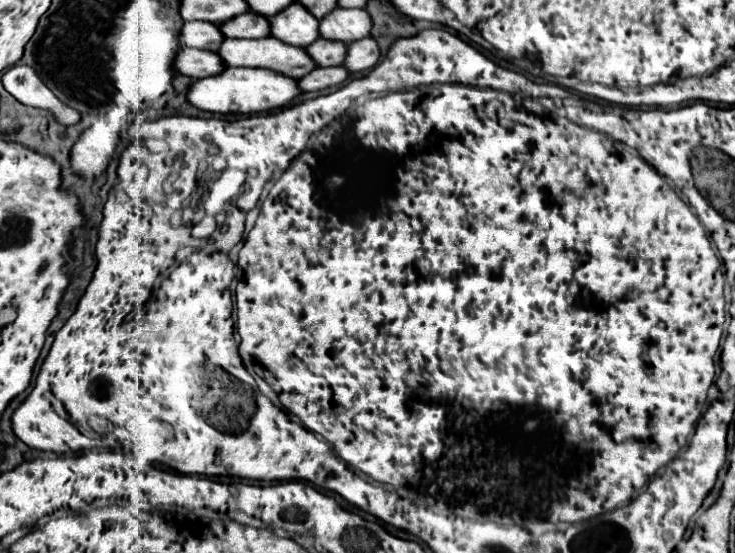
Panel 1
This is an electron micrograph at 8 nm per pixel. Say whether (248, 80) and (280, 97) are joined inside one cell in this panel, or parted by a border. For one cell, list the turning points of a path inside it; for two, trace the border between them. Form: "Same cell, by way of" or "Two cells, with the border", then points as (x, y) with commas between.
Same cell, by way of (262, 91)

